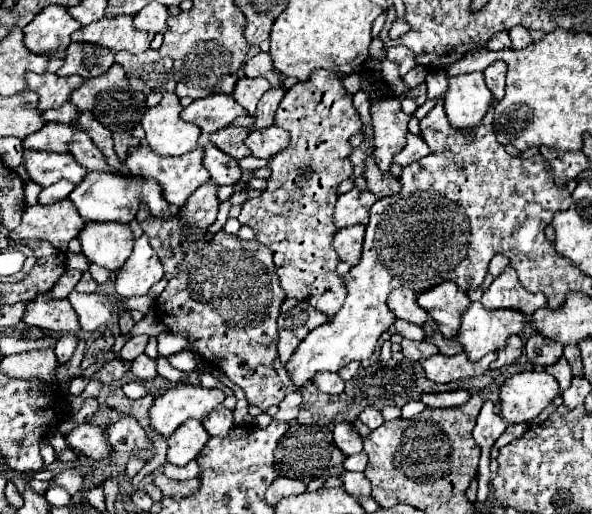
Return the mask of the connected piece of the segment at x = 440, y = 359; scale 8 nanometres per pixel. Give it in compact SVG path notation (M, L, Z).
M460 352L460 354L454 354L454 356L434 354L426 360L420 360L420 364L426 372L426 378L430 378L432 382L446 384L446 382L452 382L452 380L484 374L492 360L494 360L494 354L488 354L478 362L470 362L468 356L464 352Z

